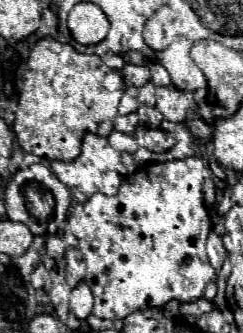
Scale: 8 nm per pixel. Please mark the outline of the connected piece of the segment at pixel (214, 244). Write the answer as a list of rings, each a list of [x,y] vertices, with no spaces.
[[[209,235],[209,239],[207,239],[207,257],[209,257],[209,263],[215,267],[215,269],[219,269],[219,265],[221,265],[221,261],[223,261],[223,255],[225,255],[225,249],[223,249],[223,243],[221,243],[221,239],[217,237],[217,235]]]

